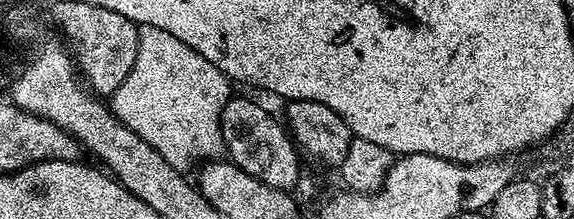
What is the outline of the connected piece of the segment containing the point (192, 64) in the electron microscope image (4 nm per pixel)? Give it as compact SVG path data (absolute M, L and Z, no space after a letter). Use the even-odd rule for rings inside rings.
M143 24L138 30L138 49L136 50L136 62L132 62L132 70L128 78L117 87L110 97L108 106L114 116L128 130L132 130L148 146L152 146L176 171L183 174L189 173L189 168L201 165L203 162L213 162L223 159L226 152L226 143L222 137L222 111L224 106L232 98L232 81L204 54L187 48L184 42L176 38L176 34L168 34L168 30L162 30L160 26ZM186 56L186 68L142 68L144 64L150 64L153 60L182 60Z

